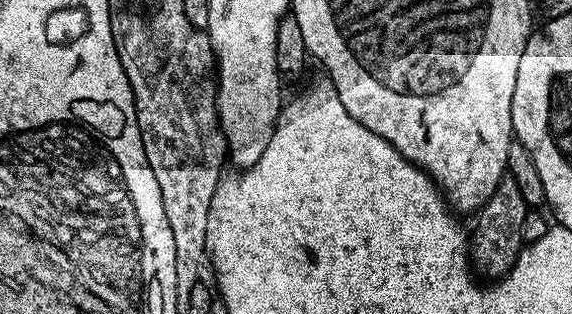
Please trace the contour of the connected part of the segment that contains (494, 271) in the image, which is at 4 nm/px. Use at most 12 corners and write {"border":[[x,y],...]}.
{"border":[[503,177],[477,211],[469,247],[483,279],[502,280],[524,245],[528,207]]}

